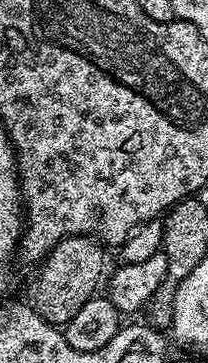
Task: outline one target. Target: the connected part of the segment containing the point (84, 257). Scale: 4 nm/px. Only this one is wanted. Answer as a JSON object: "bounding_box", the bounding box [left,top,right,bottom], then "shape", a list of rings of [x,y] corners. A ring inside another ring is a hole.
{"bounding_box":[31,235,105,327],"shape":[[[89,235],[86,237],[67,237],[62,239],[48,252],[39,266],[40,274],[36,277],[36,286],[32,289],[31,304],[36,313],[51,325],[63,327],[78,315],[82,303],[97,296],[102,285],[104,273],[105,246],[97,238]]]}

